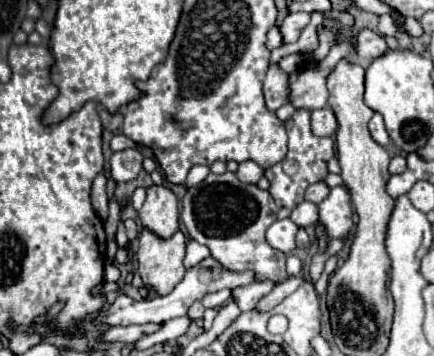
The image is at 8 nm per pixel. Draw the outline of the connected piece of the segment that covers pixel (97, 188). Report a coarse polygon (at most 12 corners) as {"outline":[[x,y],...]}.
{"outline":[[100,173],[92,185],[92,207],[108,219],[106,177]]}

